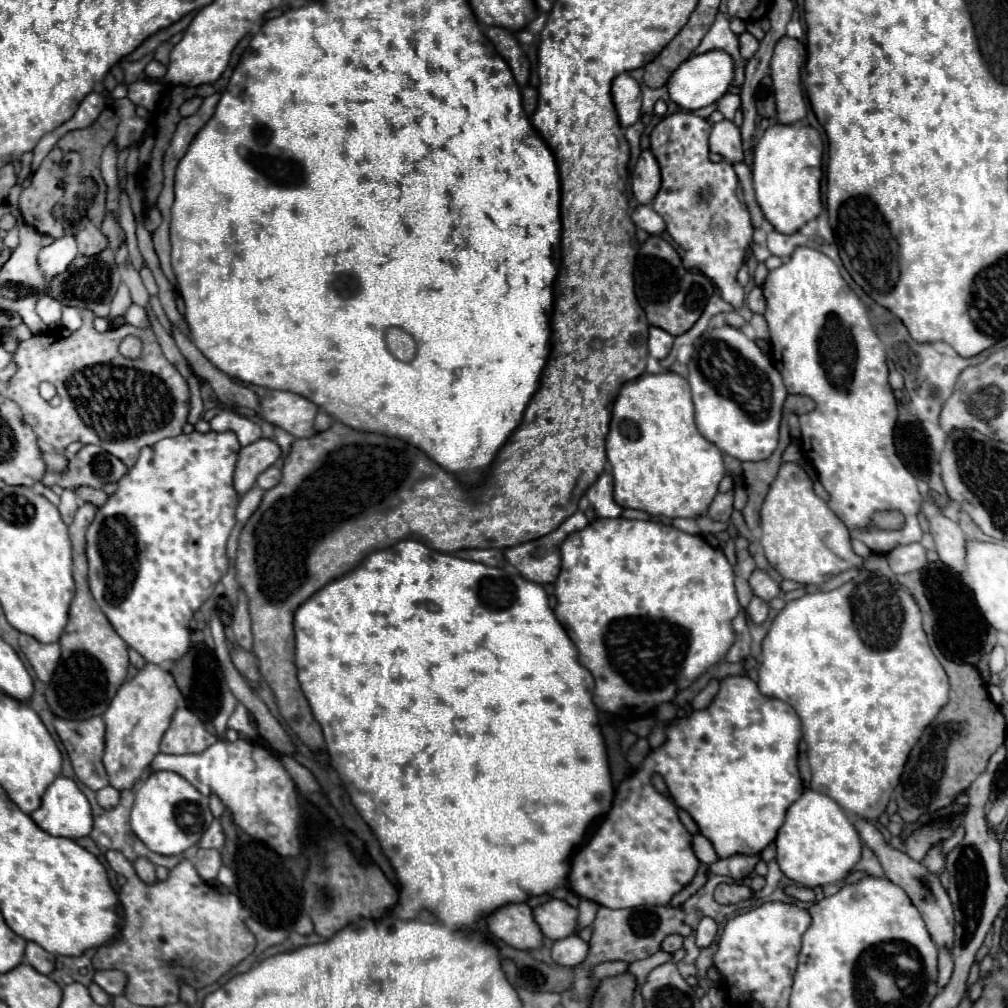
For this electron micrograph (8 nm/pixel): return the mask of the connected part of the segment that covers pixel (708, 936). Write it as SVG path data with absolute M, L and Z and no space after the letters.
M702 918L696 928L696 944L700 948L704 948L704 944L712 944L716 938L716 930L718 930L718 926L712 918Z

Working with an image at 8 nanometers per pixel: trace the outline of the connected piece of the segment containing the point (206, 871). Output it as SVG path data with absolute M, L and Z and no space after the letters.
M198 848L196 856L194 856L194 868L196 868L196 872L200 874L202 880L206 880L206 882L214 880L220 866L222 866L222 858L220 858L218 850L214 850L214 848L210 848L210 850Z

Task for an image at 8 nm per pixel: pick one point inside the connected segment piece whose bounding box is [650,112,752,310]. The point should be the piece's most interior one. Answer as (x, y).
(694, 191)

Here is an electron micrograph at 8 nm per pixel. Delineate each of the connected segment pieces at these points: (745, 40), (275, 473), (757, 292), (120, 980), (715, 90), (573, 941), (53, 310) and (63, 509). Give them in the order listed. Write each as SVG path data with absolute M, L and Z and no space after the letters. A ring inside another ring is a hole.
M748 32L740 34L738 40L740 40L740 54L742 54L742 58L750 60L754 56L754 52L758 50L758 40L752 34L748 34Z
M270 466L268 470L264 470L264 472L258 476L256 486L260 486L260 488L268 490L268 488L274 488L274 486L280 482L280 478L282 478L280 470L278 470L278 468L274 468L274 466Z
M754 286L752 292L746 296L746 304L748 304L748 308L750 308L752 312L756 312L756 314L762 314L762 312L764 312L764 308L766 308L766 300L764 300L762 290L760 290L758 286Z
M98 970L94 976L94 982L110 996L118 996L118 994L124 994L126 974L120 970Z
M712 50L712 52L692 56L686 62L682 62L670 74L666 88L668 88L670 100L674 104L678 104L682 110L698 110L698 108L710 106L716 100L720 100L726 94L732 78L734 78L734 62L732 62L732 58L722 50Z
M572 934L564 940L556 940L552 946L552 958L560 966L578 966L588 956L588 942L584 942L578 934Z
M42 296L36 304L36 312L38 316L46 322L46 324L60 324L62 318L62 304L50 296Z
M64 490L62 496L60 496L60 504L58 504L58 510L60 510L60 516L66 524L72 524L72 518L78 510L78 498L72 490Z

